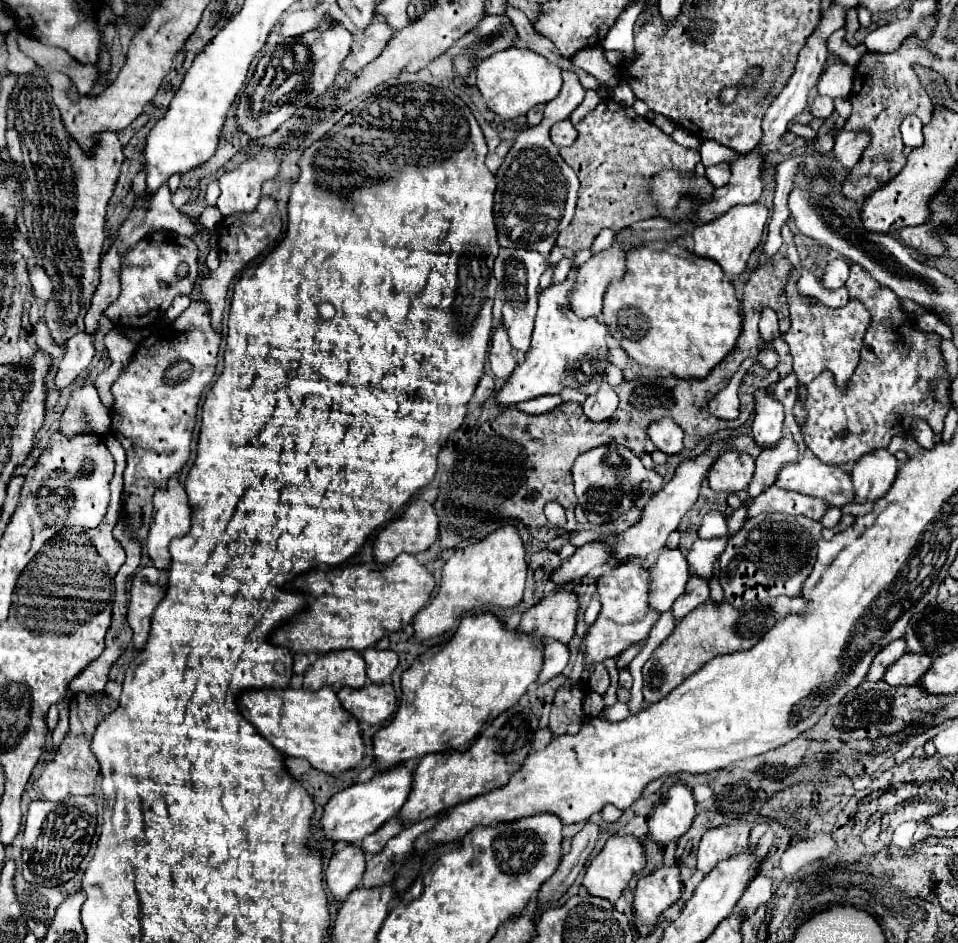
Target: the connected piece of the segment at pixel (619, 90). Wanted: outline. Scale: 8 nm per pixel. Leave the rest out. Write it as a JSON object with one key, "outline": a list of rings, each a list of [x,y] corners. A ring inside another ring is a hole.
{"outline":[[[620,82],[615,88],[613,100],[622,103],[626,107],[631,107],[635,101],[635,97],[632,95],[630,87],[626,83]]]}

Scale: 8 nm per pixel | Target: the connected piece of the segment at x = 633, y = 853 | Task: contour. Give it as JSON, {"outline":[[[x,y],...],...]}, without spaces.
{"outline":[[[614,835],[608,839],[608,843],[604,845],[604,849],[592,859],[582,885],[586,887],[588,895],[596,895],[602,899],[608,899],[610,903],[616,903],[616,899],[622,895],[624,887],[628,885],[628,881],[632,879],[632,875],[640,873],[646,865],[646,857],[644,857],[644,847],[638,839],[634,837],[624,837],[624,835]]]}

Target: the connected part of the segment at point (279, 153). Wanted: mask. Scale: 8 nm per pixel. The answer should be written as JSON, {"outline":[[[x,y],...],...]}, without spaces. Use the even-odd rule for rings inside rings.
{"outline":[[[284,145],[262,149],[254,157],[248,157],[240,167],[236,167],[234,171],[224,173],[220,177],[220,189],[222,189],[222,193],[218,197],[216,207],[220,209],[222,217],[230,217],[230,215],[236,215],[236,213],[252,213],[252,209],[256,209],[256,205],[258,205],[258,201],[262,197],[262,183],[278,175],[280,163],[284,159],[284,151],[286,151]]]}

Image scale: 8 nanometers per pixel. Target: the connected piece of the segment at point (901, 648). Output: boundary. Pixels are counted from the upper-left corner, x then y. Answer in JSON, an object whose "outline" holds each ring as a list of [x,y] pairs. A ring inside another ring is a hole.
{"outline":[[[898,639],[898,641],[892,641],[890,645],[886,645],[886,647],[874,657],[866,681],[872,681],[872,683],[874,683],[874,681],[880,681],[882,675],[884,675],[884,671],[886,671],[896,659],[900,659],[904,651],[906,651],[906,641],[904,641],[904,639]]]}

